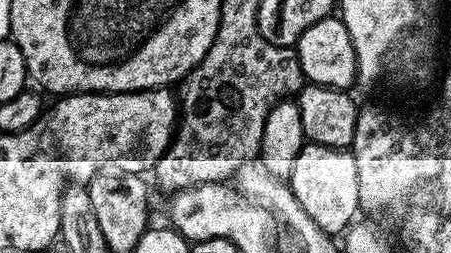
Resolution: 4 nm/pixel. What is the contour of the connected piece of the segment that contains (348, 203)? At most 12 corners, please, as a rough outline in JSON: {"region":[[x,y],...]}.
{"region":[[307,143],[288,184],[312,223],[345,234],[360,213],[350,149]]}

